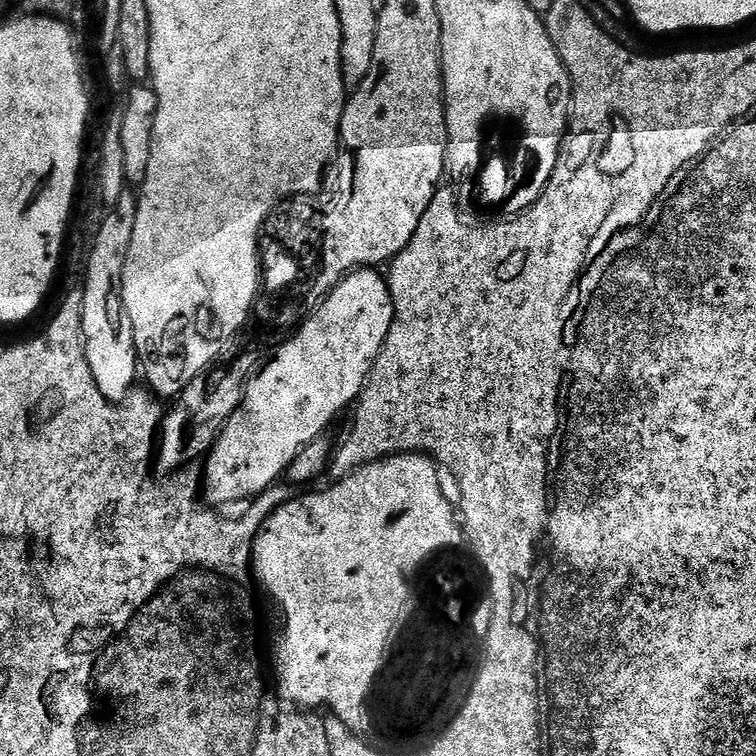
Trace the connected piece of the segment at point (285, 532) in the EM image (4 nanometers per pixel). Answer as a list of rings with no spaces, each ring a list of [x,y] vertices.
[[[397,454],[385,456],[382,460],[374,460],[371,464],[363,464],[355,472],[339,477],[332,482],[336,484],[322,489],[321,492],[308,492],[297,500],[296,497],[290,498],[272,513],[269,520],[264,521],[252,547],[250,568],[254,573],[254,580],[257,580],[280,603],[280,608],[284,611],[284,633],[276,644],[276,676],[274,672],[279,695],[285,701],[293,700],[296,706],[304,710],[328,708],[324,710],[342,718],[344,725],[355,736],[364,732],[364,728],[368,728],[368,716],[364,716],[364,692],[368,692],[368,684],[372,684],[372,676],[376,668],[380,668],[380,660],[384,660],[384,652],[392,640],[392,632],[396,632],[396,627],[402,623],[402,614],[406,614],[408,603],[410,603],[408,572],[412,572],[412,568],[420,564],[420,556],[432,552],[432,548],[440,548],[440,544],[452,540],[466,540],[461,525],[458,523],[457,513],[448,505],[448,500],[440,489],[440,476],[436,471],[438,471],[437,465],[424,454]]]

